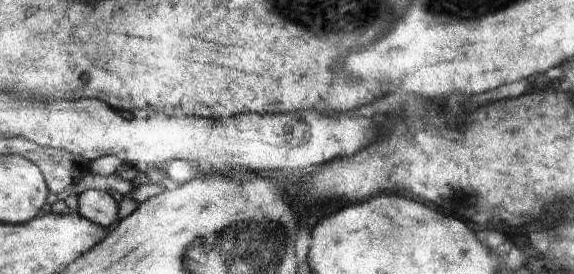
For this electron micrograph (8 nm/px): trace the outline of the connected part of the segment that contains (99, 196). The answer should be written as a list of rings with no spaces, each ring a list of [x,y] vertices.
[[[90,189],[78,196],[80,216],[89,219],[93,224],[108,228],[118,219],[118,202],[104,190]]]

